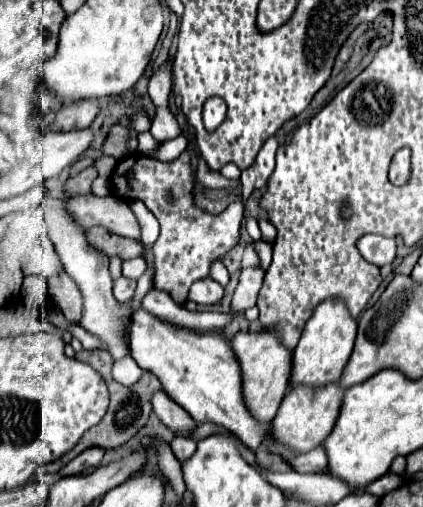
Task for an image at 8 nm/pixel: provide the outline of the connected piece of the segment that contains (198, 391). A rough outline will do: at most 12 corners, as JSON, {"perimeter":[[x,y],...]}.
{"perimeter":[[138,308],[136,364],[196,422],[254,452],[270,424],[242,402],[224,334],[176,328]]}

